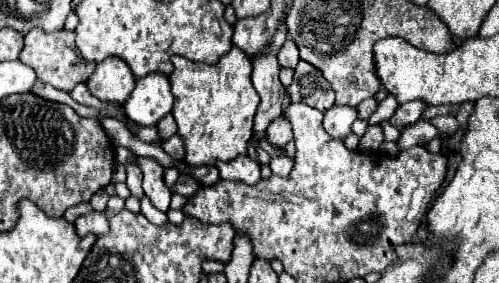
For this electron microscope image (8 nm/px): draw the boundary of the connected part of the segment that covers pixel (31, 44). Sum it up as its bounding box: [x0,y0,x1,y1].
[19,29,95,91]

